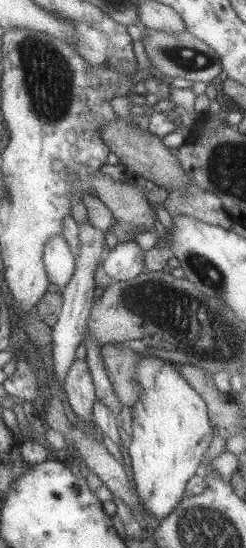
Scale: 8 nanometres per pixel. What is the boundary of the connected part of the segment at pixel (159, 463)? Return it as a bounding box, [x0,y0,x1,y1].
[126,354,215,521]

